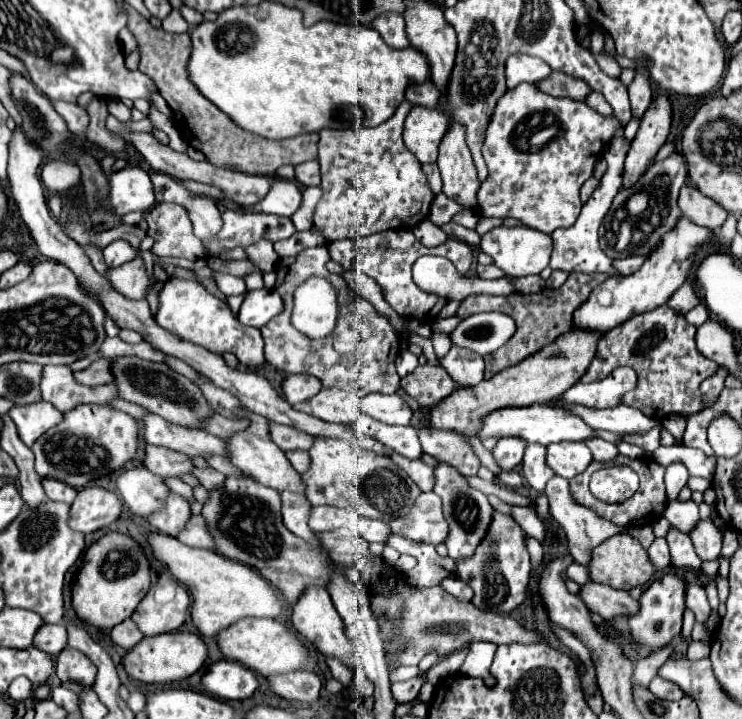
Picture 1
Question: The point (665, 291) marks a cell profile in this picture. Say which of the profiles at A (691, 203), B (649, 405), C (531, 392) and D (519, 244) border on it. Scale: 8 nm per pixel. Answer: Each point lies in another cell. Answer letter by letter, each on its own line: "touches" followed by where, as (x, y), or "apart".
A: touches (698, 224)
B: touches (633, 316)
C: touches (589, 330)
D: apart

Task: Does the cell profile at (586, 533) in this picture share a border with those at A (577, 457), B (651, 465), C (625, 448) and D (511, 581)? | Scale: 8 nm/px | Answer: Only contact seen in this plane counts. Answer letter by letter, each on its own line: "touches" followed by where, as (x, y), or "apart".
A: touches (562, 476)
B: touches (592, 508)
C: apart
D: apart

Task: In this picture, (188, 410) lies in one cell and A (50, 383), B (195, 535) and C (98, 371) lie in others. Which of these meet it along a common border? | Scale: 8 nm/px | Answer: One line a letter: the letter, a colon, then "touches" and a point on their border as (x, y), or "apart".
A: touches (116, 389)
B: apart
C: touches (110, 370)

